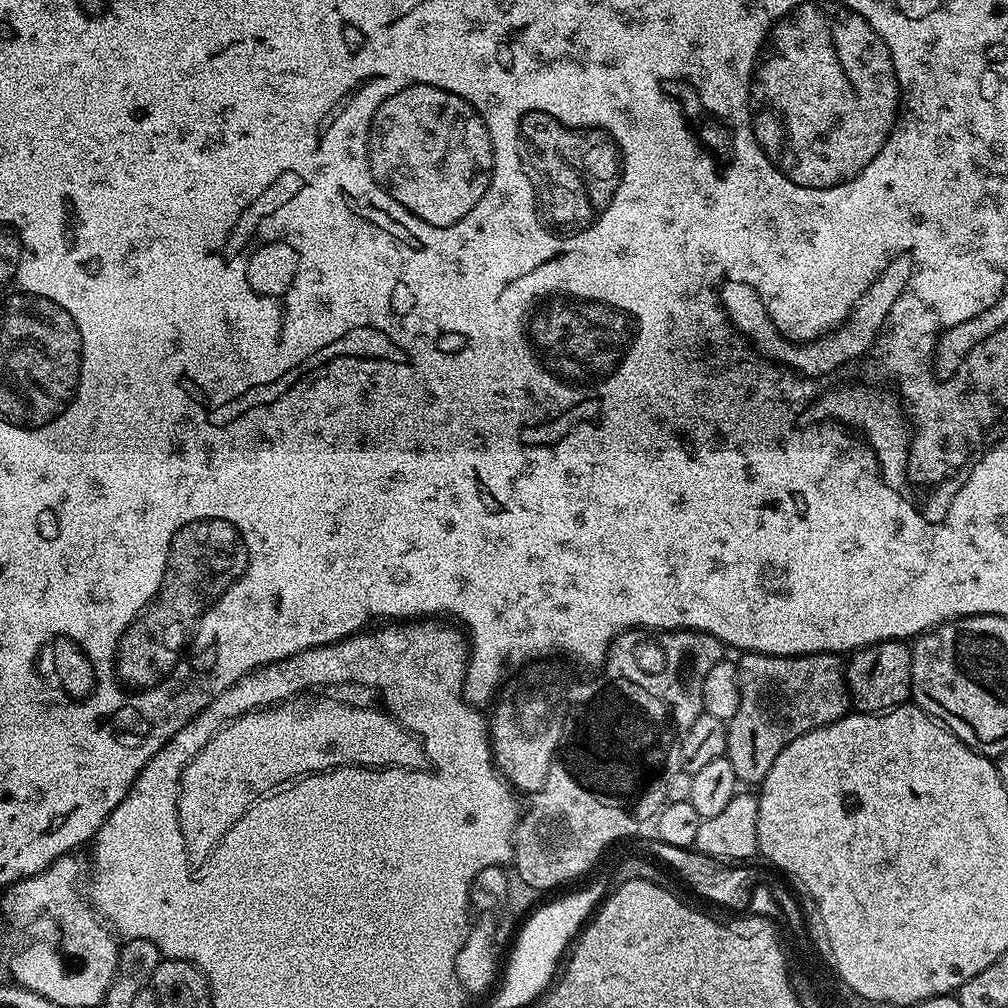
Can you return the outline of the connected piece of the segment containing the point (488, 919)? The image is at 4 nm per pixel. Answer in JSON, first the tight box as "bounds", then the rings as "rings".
{"bounds":[454,865,510,995],"rings":[[[501,865],[494,867],[484,867],[475,875],[468,888],[468,905],[473,912],[472,923],[466,939],[463,940],[462,948],[458,950],[458,955],[454,960],[454,974],[467,995],[482,994],[489,987],[489,990],[497,983],[500,972],[500,965],[496,958],[493,936],[498,928],[497,911],[492,910],[494,896],[492,890],[500,888],[510,888],[510,878]]]}

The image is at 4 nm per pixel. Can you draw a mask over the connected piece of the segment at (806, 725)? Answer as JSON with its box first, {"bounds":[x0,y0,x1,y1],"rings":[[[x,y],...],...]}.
{"bounds":[726,652,849,786],"rings":[[[746,652],[735,663],[740,701],[737,713],[727,721],[726,755],[741,785],[759,786],[766,774],[770,774],[774,758],[778,758],[794,738],[849,715],[848,674],[845,661],[830,652],[809,656]]]}

